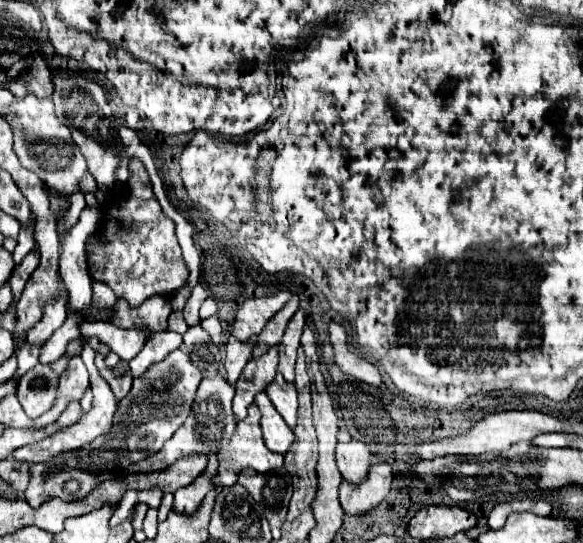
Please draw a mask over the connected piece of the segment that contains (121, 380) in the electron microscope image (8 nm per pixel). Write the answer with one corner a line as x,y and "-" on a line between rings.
98,352
95,358
95,364
100,373
102,373
102,378
110,384
110,388
114,390
114,394
118,396
118,400
122,400
128,390
130,390
130,384
132,384
132,374
130,372
124,372
124,374
116,374
114,368
108,368
105,364
104,354

